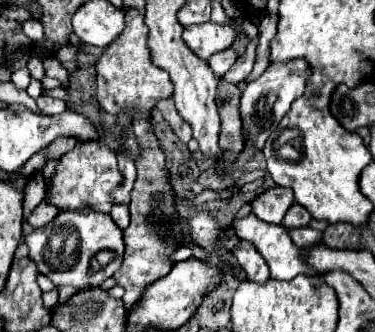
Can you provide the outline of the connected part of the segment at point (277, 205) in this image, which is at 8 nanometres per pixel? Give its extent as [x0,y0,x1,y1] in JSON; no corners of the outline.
[252,186,294,224]

